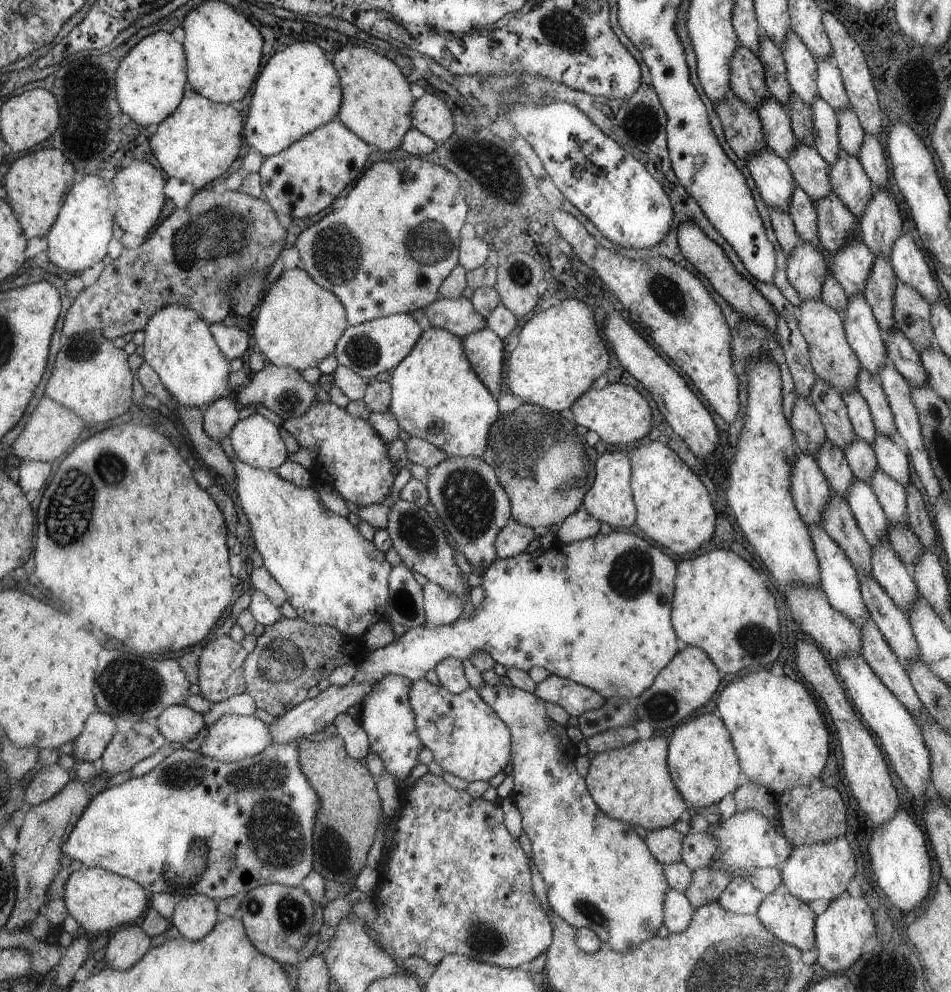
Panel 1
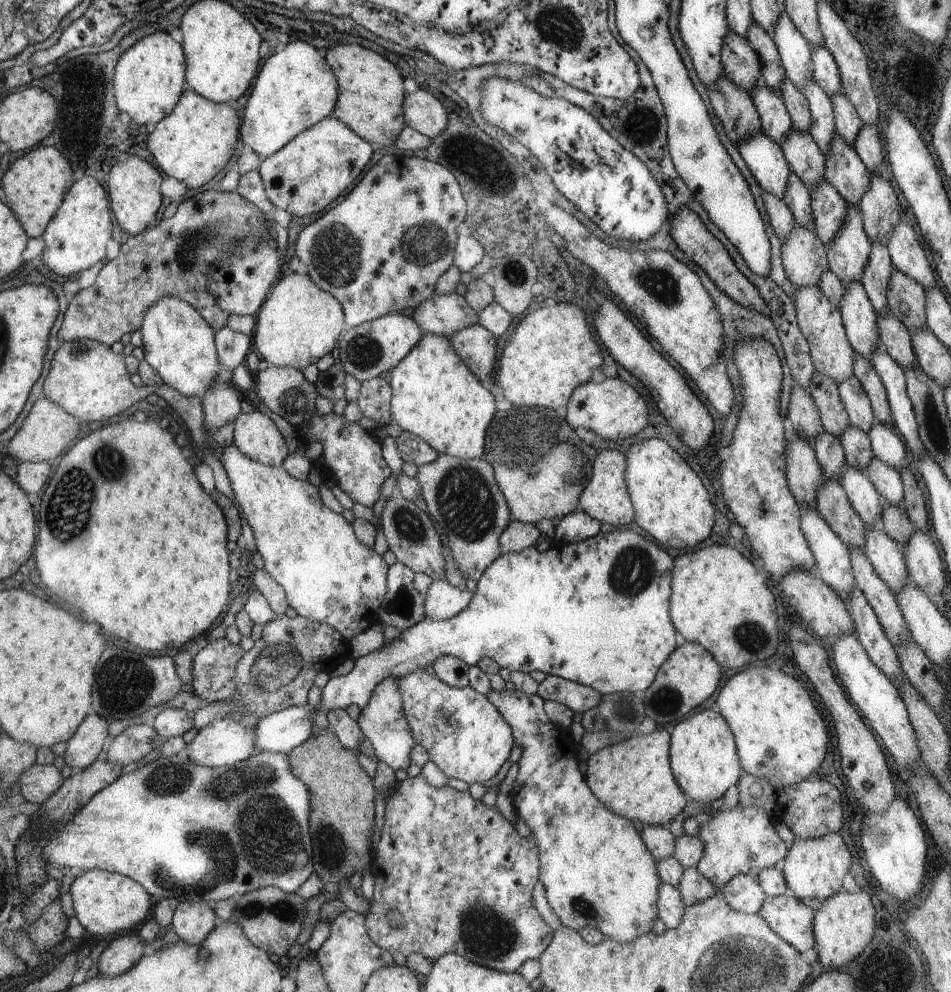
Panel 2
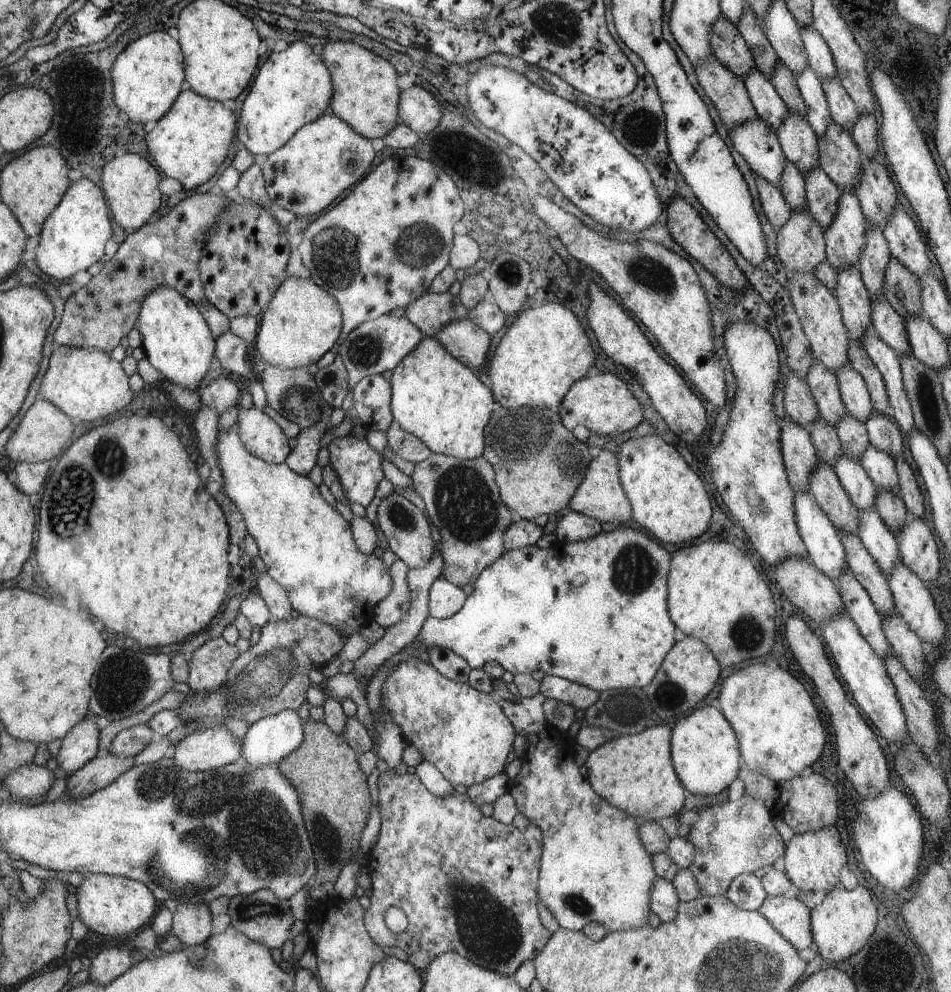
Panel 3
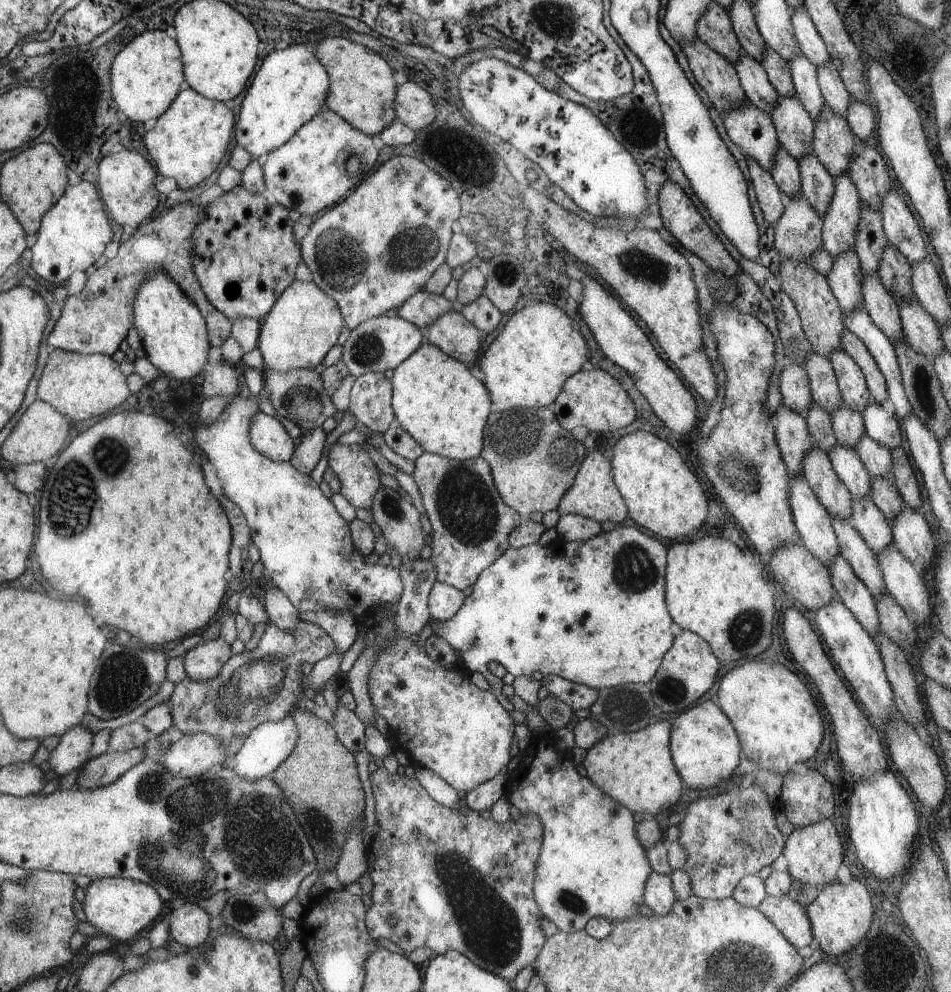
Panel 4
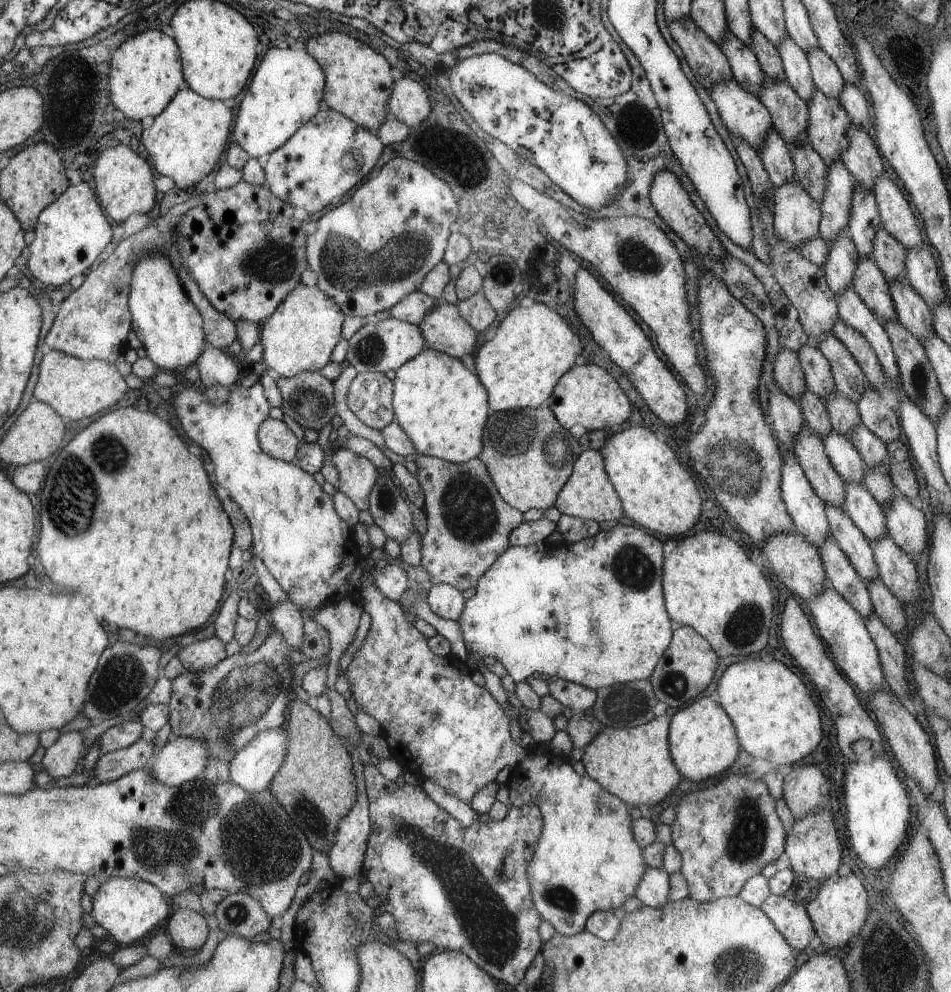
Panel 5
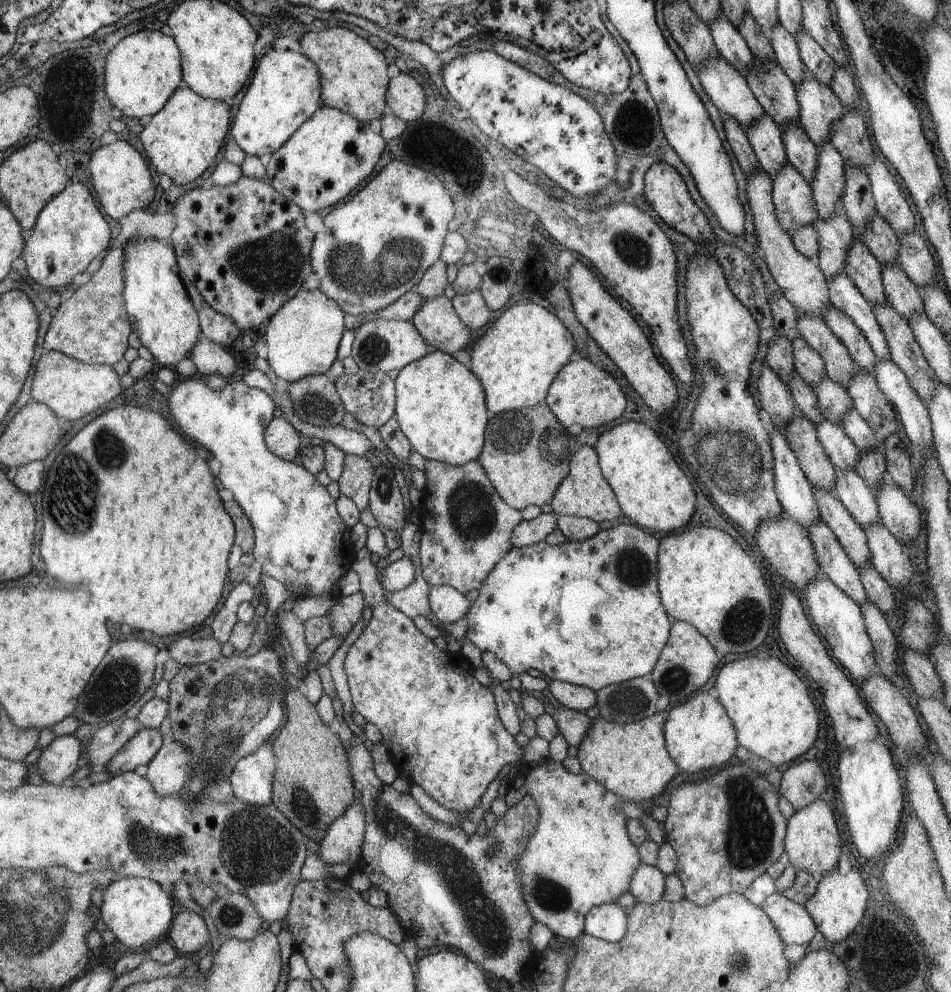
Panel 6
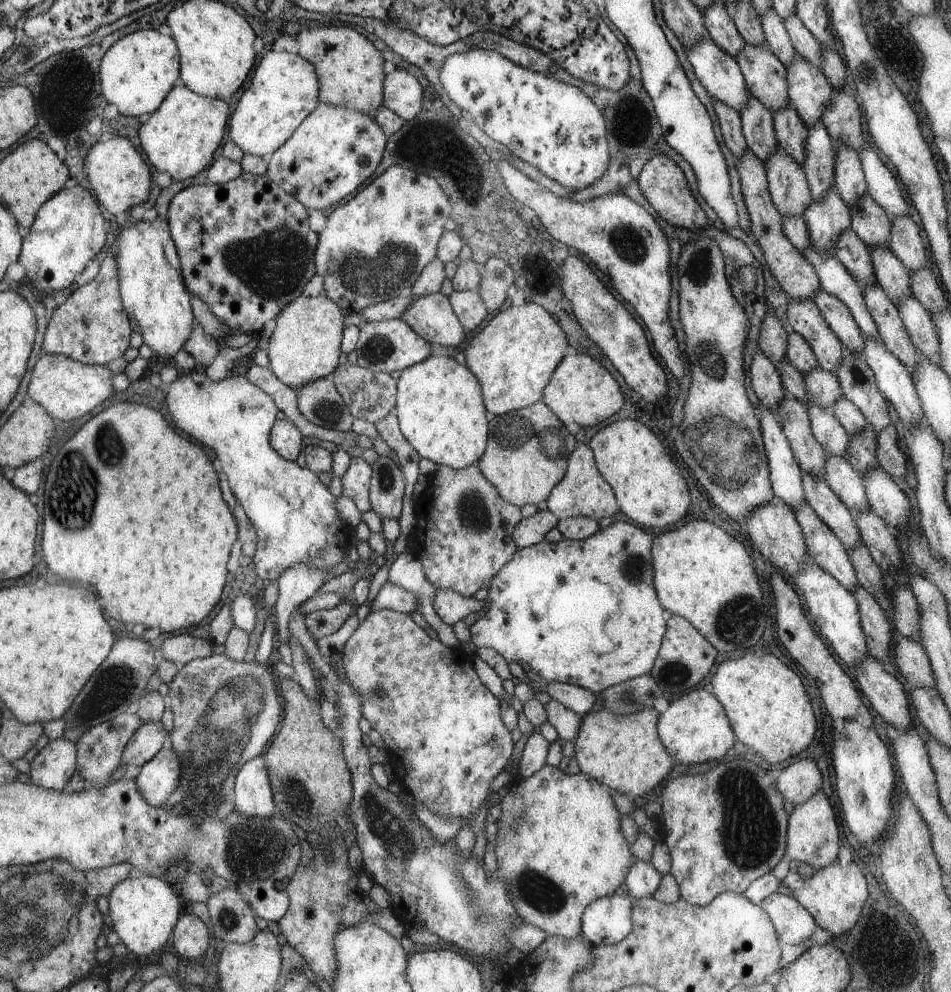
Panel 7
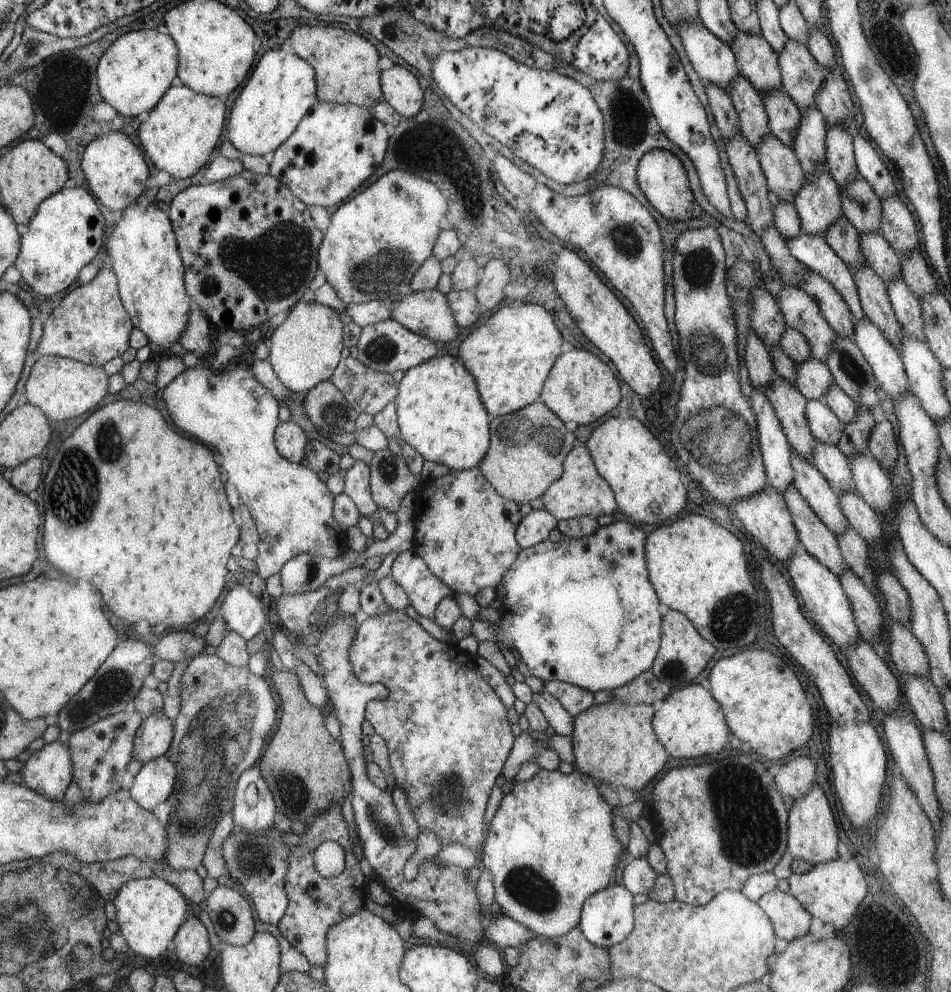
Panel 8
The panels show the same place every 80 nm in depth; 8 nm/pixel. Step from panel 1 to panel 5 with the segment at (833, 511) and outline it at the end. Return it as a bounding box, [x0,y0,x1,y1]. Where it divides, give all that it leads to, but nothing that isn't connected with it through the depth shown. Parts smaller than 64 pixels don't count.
[793,424,845,508]

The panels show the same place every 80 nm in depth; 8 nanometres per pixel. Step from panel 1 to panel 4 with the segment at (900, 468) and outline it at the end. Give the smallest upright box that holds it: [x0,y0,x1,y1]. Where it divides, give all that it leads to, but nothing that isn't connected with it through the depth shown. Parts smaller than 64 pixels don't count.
[860,401,902,450]

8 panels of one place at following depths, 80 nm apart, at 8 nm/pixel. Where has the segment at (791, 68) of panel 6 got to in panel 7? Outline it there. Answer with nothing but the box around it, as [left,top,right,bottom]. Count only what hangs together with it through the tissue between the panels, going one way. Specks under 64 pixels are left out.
[761,8,797,68]

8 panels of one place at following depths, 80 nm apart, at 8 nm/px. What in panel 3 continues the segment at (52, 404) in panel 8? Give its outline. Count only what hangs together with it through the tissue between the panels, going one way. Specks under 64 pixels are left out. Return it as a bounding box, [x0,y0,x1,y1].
[39,346,137,422]

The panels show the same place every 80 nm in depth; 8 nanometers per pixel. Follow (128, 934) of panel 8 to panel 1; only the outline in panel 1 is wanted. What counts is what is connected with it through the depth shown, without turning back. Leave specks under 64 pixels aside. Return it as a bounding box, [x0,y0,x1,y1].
[64,866,148,938]

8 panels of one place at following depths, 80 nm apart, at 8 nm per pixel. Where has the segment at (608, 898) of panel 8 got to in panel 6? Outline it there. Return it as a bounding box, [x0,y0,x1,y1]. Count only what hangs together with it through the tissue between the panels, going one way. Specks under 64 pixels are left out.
[585,903,627,943]

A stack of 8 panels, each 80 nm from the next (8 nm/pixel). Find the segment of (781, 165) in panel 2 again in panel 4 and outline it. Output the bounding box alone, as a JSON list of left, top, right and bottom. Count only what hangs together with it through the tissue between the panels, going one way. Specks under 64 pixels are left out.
[722,102,779,173]

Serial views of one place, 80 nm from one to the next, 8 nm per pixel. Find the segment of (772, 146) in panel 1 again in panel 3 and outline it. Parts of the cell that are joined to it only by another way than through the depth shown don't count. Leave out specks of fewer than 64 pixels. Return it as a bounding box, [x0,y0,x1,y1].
[743,69,789,133]

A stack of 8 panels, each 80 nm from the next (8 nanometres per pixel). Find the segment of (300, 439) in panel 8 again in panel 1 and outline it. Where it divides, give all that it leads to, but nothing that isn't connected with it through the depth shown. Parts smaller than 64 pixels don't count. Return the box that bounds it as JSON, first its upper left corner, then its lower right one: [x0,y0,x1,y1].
[229,412,288,471]

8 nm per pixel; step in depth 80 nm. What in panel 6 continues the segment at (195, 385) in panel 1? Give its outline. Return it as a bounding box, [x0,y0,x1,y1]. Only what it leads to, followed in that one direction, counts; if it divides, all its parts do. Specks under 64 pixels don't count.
[123,235,202,370]

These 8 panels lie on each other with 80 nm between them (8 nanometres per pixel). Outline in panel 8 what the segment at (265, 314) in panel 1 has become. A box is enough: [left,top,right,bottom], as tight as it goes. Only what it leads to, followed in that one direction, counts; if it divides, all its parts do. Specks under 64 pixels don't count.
[267,301,345,392]

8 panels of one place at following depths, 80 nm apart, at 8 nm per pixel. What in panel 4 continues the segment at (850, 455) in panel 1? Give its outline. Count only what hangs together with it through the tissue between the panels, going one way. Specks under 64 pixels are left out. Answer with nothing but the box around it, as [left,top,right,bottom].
[831,402,865,450]

